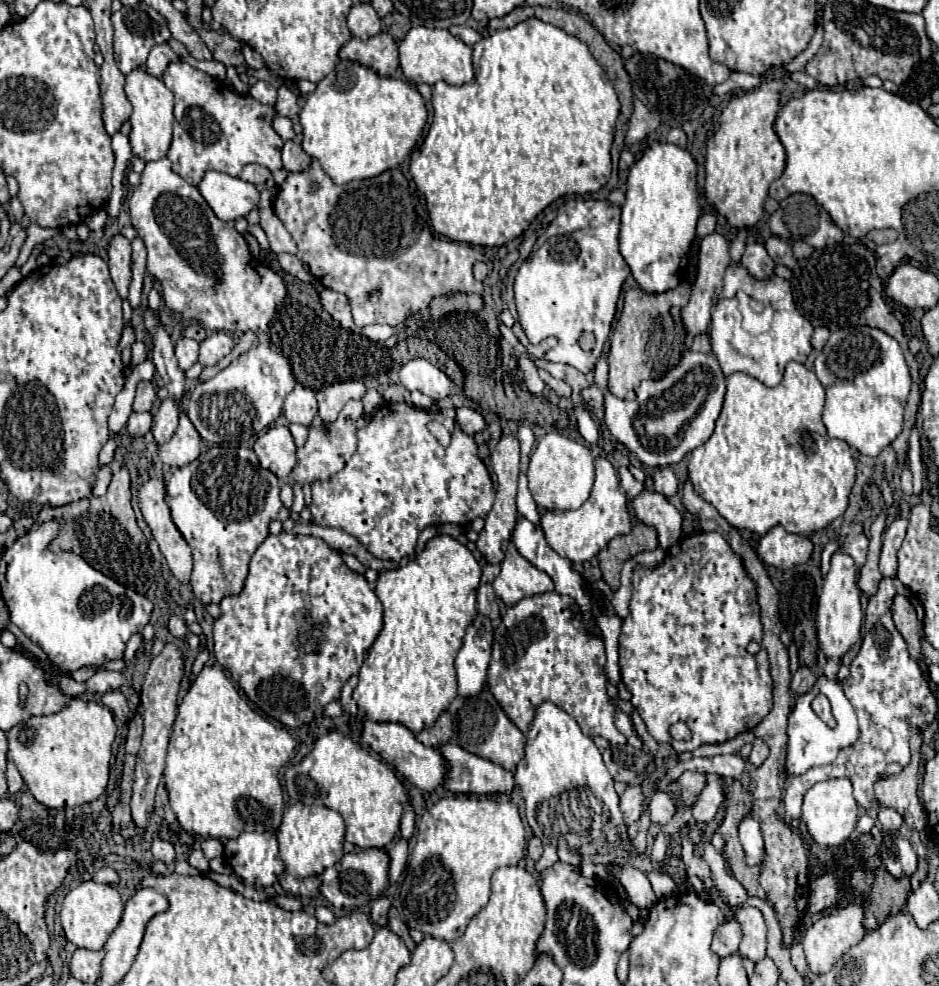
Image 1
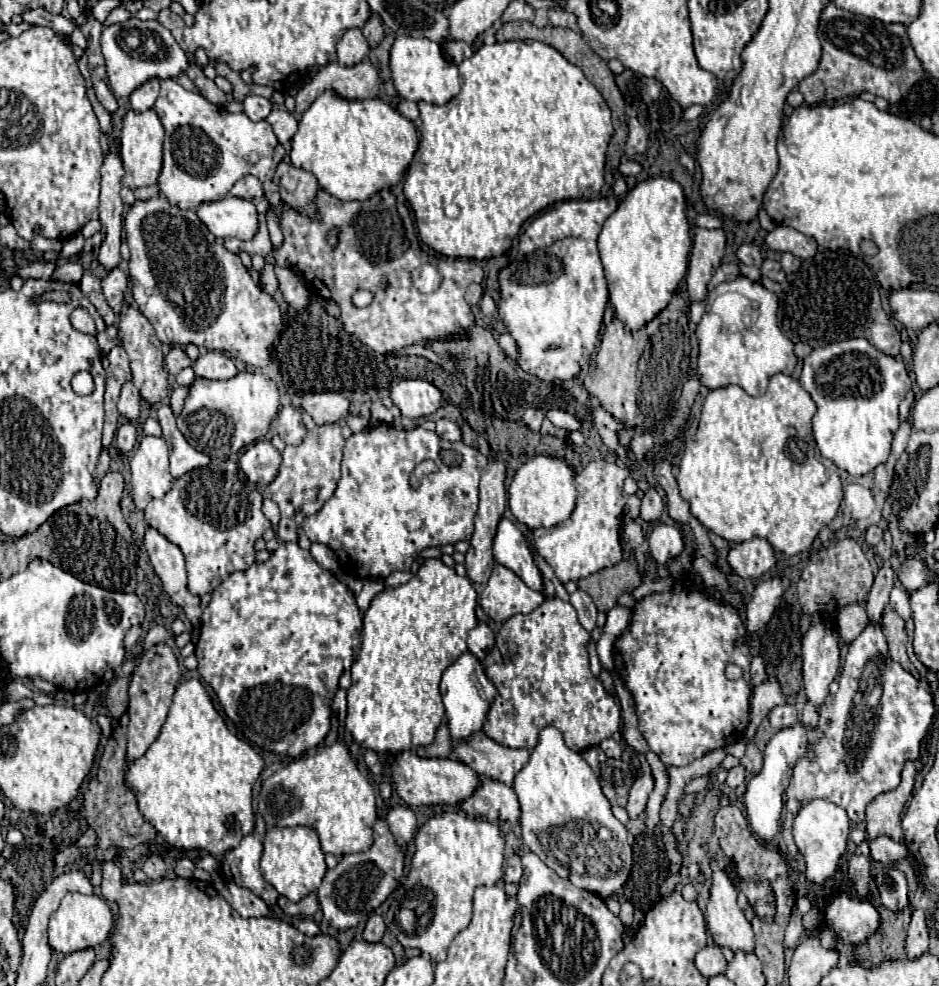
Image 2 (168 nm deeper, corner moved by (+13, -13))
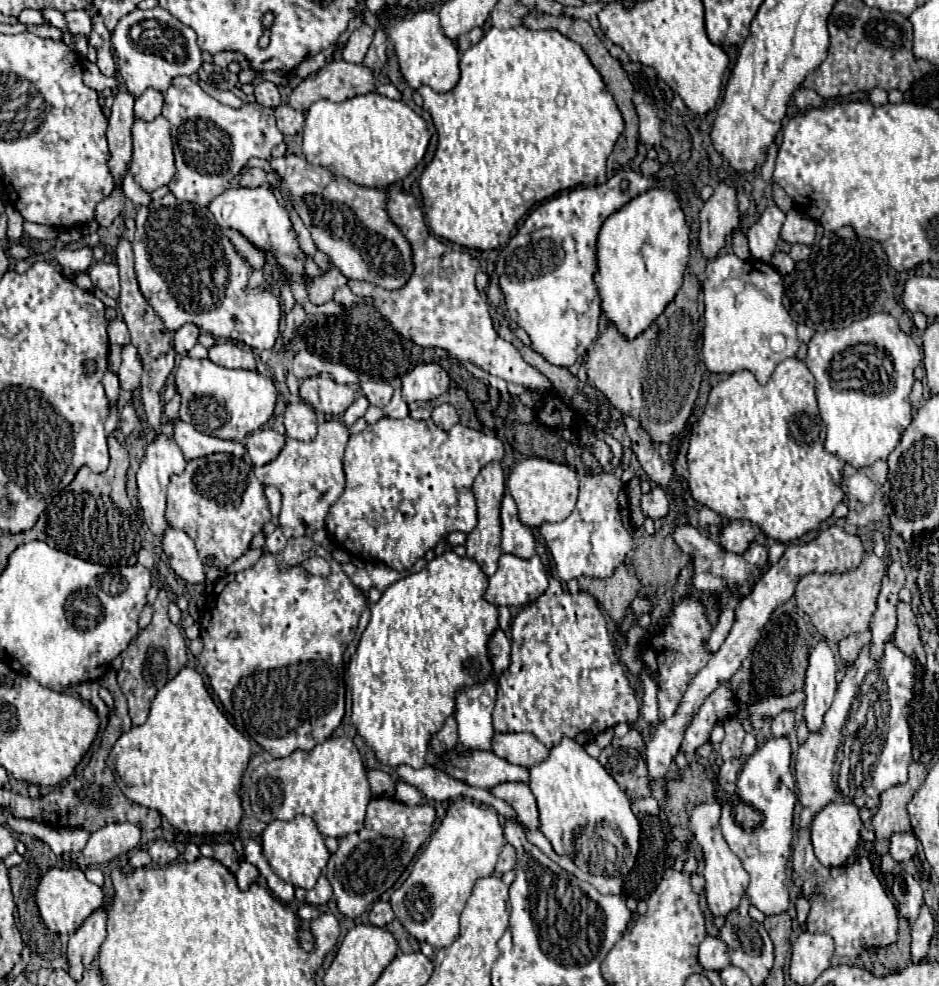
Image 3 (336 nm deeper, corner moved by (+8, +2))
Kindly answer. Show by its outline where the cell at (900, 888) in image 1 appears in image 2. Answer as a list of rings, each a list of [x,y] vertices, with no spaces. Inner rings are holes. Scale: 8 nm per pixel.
[[[886,907],[878,909],[882,915],[882,929],[872,935],[866,945],[855,948],[856,961],[862,963],[866,969],[878,967],[878,963],[886,959],[904,959],[904,939],[906,939],[906,929],[904,929],[904,917],[902,913],[892,913]]]

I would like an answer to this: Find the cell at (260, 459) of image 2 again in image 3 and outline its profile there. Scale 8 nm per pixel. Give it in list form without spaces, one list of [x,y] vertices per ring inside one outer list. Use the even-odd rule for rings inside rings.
[[[263,428],[255,434],[251,434],[245,446],[247,446],[247,452],[249,452],[253,464],[263,466],[263,464],[269,464],[271,460],[275,460],[275,456],[281,452],[283,444],[285,444],[285,436],[277,434],[271,428]]]

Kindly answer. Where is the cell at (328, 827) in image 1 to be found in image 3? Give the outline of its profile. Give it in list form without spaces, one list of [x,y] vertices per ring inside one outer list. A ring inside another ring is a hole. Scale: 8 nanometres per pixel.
[[[299,814],[289,822],[273,820],[267,824],[265,832],[261,834],[261,840],[263,840],[263,856],[267,858],[269,866],[281,880],[287,880],[293,886],[307,888],[307,890],[315,886],[317,878],[323,874],[327,866],[329,850],[325,848],[323,834],[317,830],[315,822],[309,816]]]

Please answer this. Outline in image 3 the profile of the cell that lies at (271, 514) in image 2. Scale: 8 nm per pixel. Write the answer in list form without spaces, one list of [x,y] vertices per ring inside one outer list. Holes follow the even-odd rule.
[[[267,486],[267,488],[265,488],[265,496],[267,496],[267,500],[269,500],[269,510],[271,510],[271,514],[273,514],[275,520],[277,520],[279,510],[281,510],[281,492],[279,492],[275,486]]]

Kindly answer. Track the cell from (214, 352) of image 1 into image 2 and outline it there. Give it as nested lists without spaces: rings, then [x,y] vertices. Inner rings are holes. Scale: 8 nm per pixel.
[[[204,351],[194,361],[194,373],[196,377],[204,379],[232,379],[234,375],[238,375],[238,369],[222,351]]]

